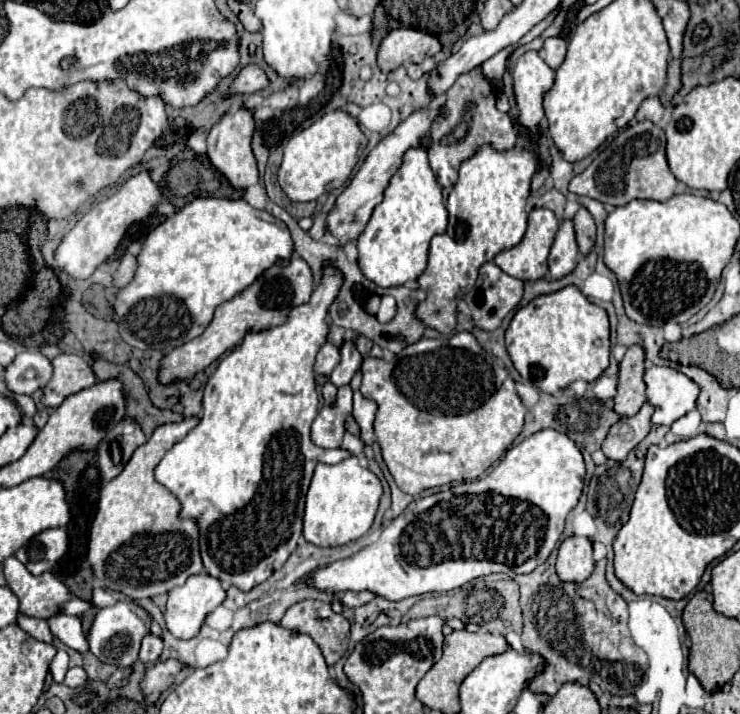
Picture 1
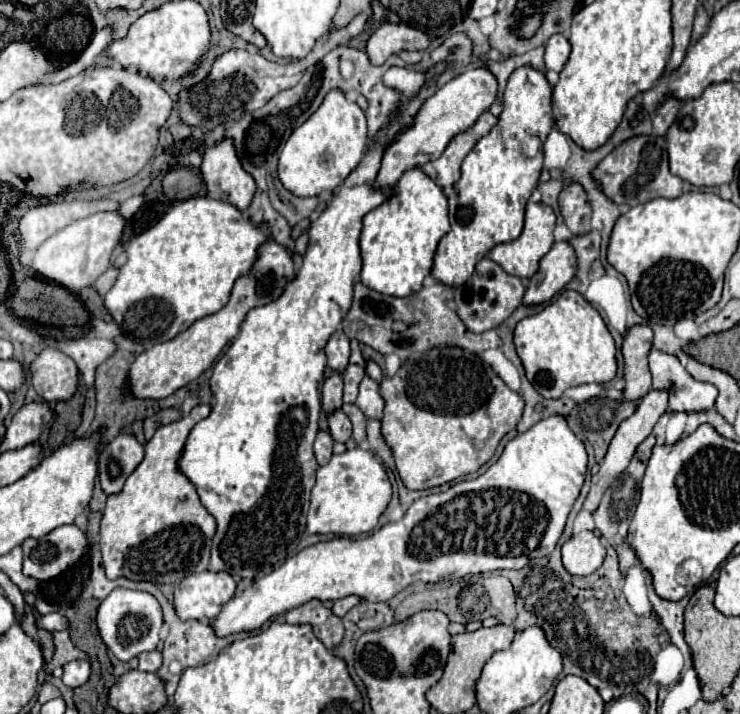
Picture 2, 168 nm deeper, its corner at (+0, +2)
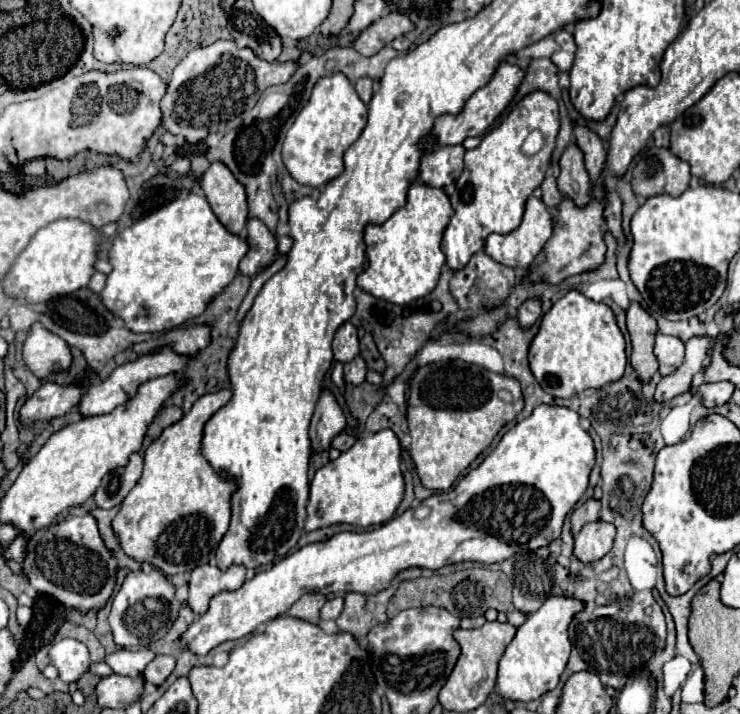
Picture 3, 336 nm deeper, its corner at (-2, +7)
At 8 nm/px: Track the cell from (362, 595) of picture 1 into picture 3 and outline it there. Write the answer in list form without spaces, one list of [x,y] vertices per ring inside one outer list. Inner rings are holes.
[[[335,596],[331,600],[325,602],[325,606],[321,608],[321,620],[335,620],[343,610],[343,598]]]

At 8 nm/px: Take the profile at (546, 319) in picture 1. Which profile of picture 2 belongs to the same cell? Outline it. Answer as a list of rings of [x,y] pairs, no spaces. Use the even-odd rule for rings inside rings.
[[[563,291],[553,303],[543,307],[539,313],[523,317],[513,331],[515,351],[525,367],[525,375],[529,383],[537,389],[545,399],[557,399],[565,393],[565,389],[581,385],[581,383],[607,383],[617,373],[615,363],[615,343],[613,337],[601,319],[599,311],[593,309],[579,291]]]

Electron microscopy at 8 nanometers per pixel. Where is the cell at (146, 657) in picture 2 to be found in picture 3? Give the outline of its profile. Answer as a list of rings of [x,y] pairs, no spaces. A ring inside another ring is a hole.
[[[155,656],[147,664],[147,668],[143,672],[143,678],[145,678],[147,684],[161,686],[169,678],[169,674],[173,672],[173,668],[175,668],[175,658],[173,656]]]

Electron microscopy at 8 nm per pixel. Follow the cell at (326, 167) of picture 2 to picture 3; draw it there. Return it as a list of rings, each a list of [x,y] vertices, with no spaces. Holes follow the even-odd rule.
[[[335,72],[331,76],[323,76],[317,80],[309,102],[303,106],[303,110],[299,112],[297,120],[293,122],[293,126],[289,128],[285,142],[283,142],[283,164],[287,166],[289,174],[305,186],[323,186],[325,182],[337,178],[343,172],[343,154],[345,150],[359,138],[359,134],[363,132],[367,124],[367,106],[361,102],[361,98],[357,96],[353,84],[347,80],[347,76],[343,76],[341,72]]]

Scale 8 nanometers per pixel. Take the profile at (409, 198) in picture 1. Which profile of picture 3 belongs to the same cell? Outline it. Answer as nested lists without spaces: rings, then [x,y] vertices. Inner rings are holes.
[[[415,180],[411,184],[407,204],[399,212],[395,212],[381,226],[367,226],[365,244],[369,266],[359,274],[357,286],[367,294],[391,304],[409,304],[427,296],[437,286],[441,268],[445,264],[441,238],[451,214],[453,208],[443,190]]]

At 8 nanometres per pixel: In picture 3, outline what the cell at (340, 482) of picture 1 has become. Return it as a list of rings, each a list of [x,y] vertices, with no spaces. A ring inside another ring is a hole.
[[[381,430],[367,438],[359,438],[353,448],[337,460],[317,470],[311,482],[311,498],[307,504],[305,532],[331,526],[337,522],[353,526],[377,526],[391,520],[405,496],[405,476],[401,472],[401,444],[393,430]]]

